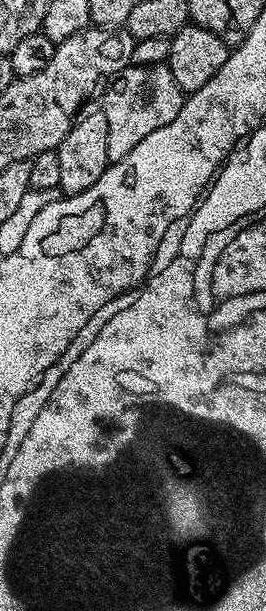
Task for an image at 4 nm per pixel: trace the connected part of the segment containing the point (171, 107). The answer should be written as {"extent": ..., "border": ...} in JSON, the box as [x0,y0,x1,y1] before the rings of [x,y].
{"extent":[100,63,184,163],"border":[[[166,63],[131,65],[110,80],[100,102],[104,117],[108,117],[108,157],[111,163],[118,163],[128,157],[148,133],[164,129],[168,121],[176,118],[184,102],[184,93],[180,85],[176,85],[176,77],[172,77]]]}

